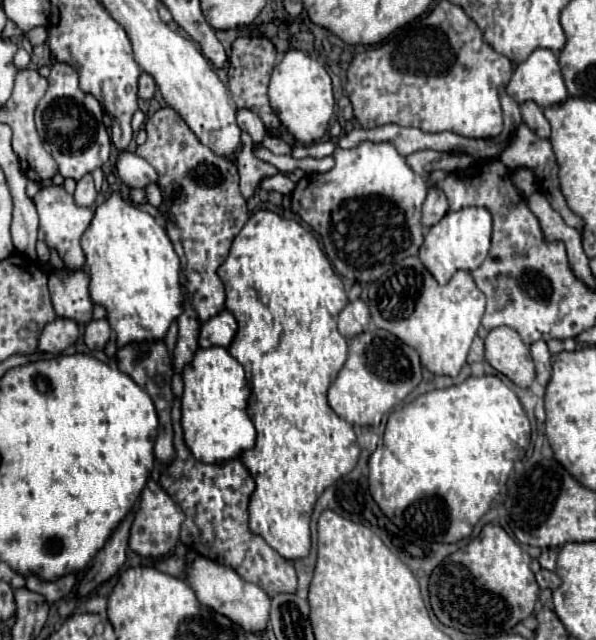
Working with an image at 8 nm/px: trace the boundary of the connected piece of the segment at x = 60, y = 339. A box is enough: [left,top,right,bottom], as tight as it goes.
[39,317,79,355]

